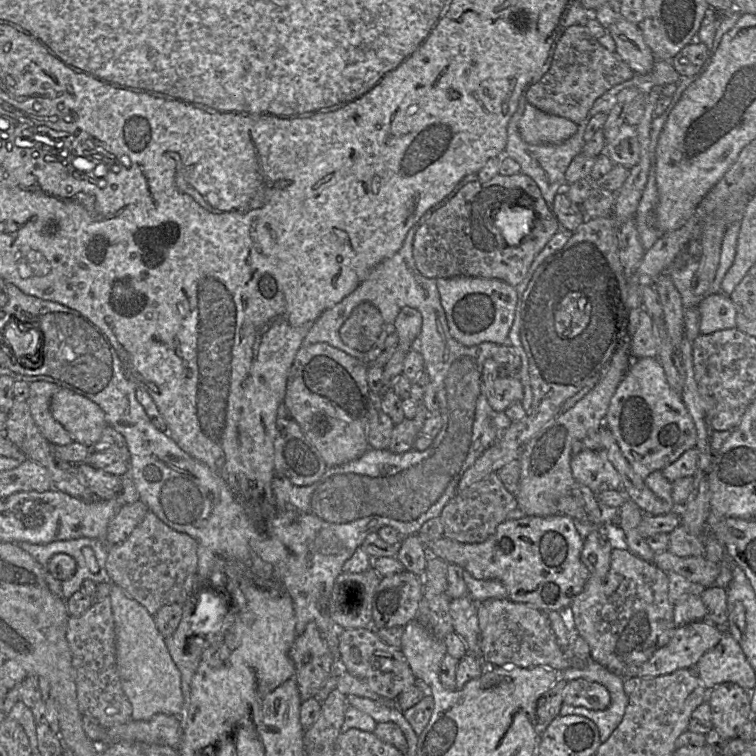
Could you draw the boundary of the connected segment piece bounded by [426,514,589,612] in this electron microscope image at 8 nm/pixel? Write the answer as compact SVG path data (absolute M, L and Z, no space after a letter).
M524 516L505 520L480 543L461 543L445 536L426 545L428 553L458 564L474 578L495 579L507 589L508 599L543 612L564 611L584 588L589 570L581 561L581 535L569 516Z

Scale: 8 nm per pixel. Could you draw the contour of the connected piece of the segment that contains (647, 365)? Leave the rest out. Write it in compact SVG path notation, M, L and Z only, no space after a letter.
M656 357L632 361L611 397L604 423L624 457L643 480L650 473L670 466L697 444L696 426L682 393L670 386L663 365Z

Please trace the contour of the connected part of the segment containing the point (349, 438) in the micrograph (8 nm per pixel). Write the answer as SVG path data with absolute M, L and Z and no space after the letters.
M324 342L301 347L291 368L283 401L307 439L320 452L329 467L339 466L363 456L369 449L368 428L372 391L368 384L368 365Z

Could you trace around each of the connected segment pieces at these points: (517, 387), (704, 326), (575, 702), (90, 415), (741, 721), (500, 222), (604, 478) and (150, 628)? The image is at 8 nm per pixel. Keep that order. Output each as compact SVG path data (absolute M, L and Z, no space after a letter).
M489 358L485 361L481 376L482 394L496 412L505 411L511 404L524 398L524 386L519 378L501 377L499 364Z
M716 293L705 298L698 306L702 335L736 328L736 309L728 295Z
M578 678L567 681L563 688L563 703L590 710L604 710L610 703L610 694L603 685Z
M66 388L52 396L50 411L73 441L90 449L108 426L103 410L96 403Z
M726 682L709 691L706 701L711 710L713 728L727 739L737 738L742 726L751 719L751 691Z
M502 204L493 215L493 223L509 246L517 246L531 232L534 215L531 209Z
M583 449L571 459L571 471L576 482L587 486L593 493L603 490L620 490L621 479L603 451Z
M117 585L111 586L109 598L114 621L117 671L132 707L131 719L148 720L158 713L182 714L184 696L180 672L171 658L165 638L156 627L153 615Z

